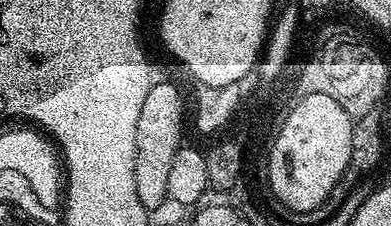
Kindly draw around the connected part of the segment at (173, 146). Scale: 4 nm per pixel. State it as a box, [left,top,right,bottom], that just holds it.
[134,83,183,210]

